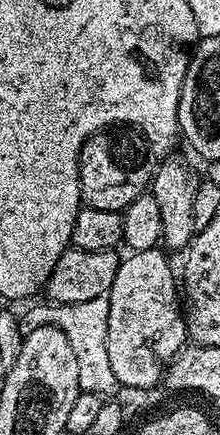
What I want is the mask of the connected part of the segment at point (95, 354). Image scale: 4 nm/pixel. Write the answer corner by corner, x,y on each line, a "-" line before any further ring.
107,297
82,300
82,304
43,305
32,306
25,314
19,315
20,333
29,334
39,326
57,326
66,336
66,340
70,340
74,356
78,356
78,380
81,391
101,396
115,395
112,393
118,390
118,383
114,376
114,368
110,368
110,352
106,352
106,336
110,320
110,304

